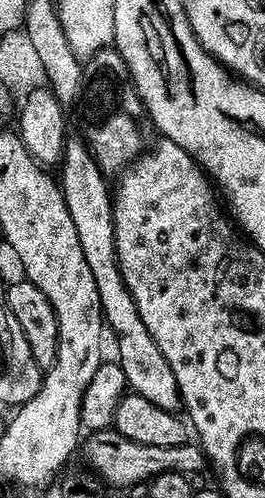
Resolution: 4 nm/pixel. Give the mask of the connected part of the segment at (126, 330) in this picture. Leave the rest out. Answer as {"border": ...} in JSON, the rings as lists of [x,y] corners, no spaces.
{"border":[[[71,134],[63,144],[63,156],[59,166],[59,183],[65,206],[69,209],[73,226],[77,231],[77,240],[81,244],[81,252],[85,252],[85,261],[89,264],[89,272],[93,272],[93,281],[97,284],[99,307],[103,313],[106,329],[115,337],[115,354],[121,372],[125,372],[130,393],[145,396],[149,404],[157,404],[157,408],[175,412],[180,409],[181,399],[177,388],[177,376],[173,376],[173,368],[169,368],[169,360],[161,356],[161,348],[149,336],[149,328],[141,321],[137,312],[137,304],[133,304],[133,296],[129,288],[125,288],[125,280],[117,264],[115,251],[115,229],[112,222],[111,190],[105,181],[99,163],[91,154],[86,142],[80,135]]]}

